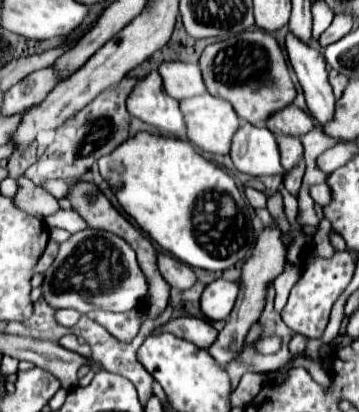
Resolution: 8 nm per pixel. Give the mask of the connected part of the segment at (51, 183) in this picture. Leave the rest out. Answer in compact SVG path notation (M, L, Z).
M55 179L48 180L43 183L42 188L45 188L51 196L55 196L55 198L65 198L67 194L67 182L65 180Z

